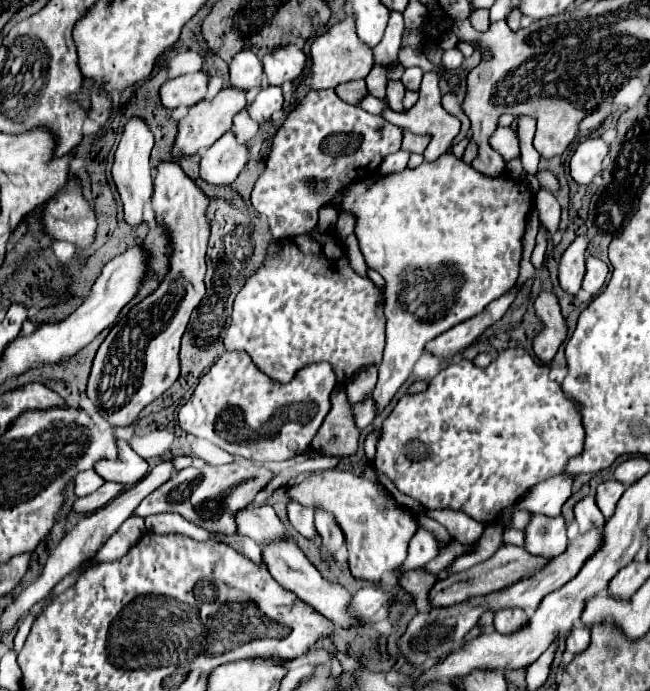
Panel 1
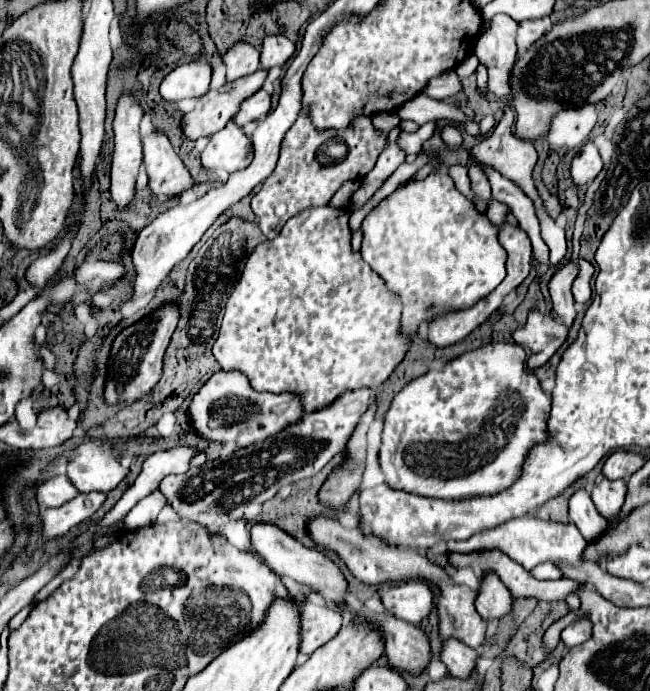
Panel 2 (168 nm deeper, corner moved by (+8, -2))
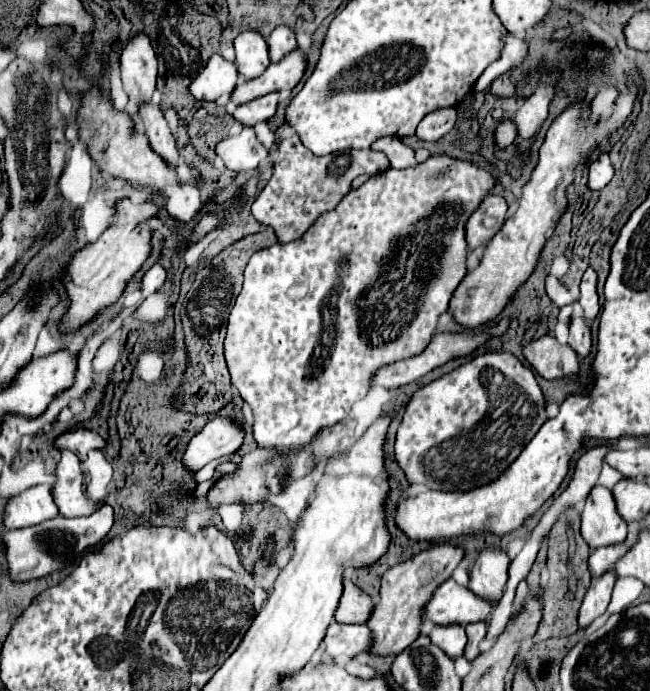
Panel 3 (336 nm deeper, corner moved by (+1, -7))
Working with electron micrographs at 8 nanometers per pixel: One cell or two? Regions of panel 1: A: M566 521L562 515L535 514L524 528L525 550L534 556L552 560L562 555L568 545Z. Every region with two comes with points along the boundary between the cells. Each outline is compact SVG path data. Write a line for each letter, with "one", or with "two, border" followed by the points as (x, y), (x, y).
A: one

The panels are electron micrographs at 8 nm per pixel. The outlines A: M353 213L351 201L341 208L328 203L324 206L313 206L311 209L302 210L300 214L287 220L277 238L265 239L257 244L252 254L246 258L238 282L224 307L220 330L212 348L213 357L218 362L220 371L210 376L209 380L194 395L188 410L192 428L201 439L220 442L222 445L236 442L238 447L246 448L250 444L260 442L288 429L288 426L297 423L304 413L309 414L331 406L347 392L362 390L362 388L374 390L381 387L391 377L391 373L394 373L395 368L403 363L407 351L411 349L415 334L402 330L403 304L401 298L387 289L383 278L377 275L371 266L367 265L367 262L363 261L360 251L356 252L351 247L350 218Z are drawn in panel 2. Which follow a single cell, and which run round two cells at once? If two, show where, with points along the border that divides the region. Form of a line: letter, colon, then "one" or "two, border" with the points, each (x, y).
A: two, border (220, 369), (239, 371), (256, 391), (292, 392), (300, 400), (300, 405), (304, 412)

